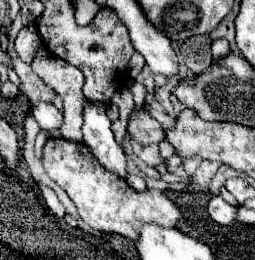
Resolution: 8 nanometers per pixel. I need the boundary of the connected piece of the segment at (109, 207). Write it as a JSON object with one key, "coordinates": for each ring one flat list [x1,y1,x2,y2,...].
{"coordinates":[[49,138,43,148,43,166,51,180,55,180,75,202,79,216,101,232,129,232,129,238,137,236,137,228,145,220,153,220,161,226,175,226,181,218,193,218,199,222,199,216,193,212,181,212,163,192,145,190,135,192,121,176,107,172,97,158,89,152,85,144,69,142,65,138]]}

